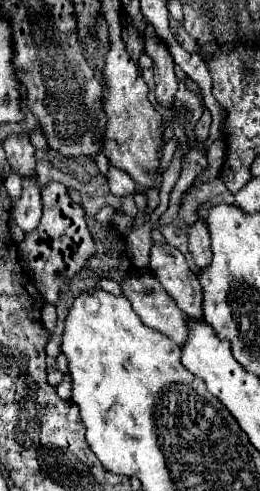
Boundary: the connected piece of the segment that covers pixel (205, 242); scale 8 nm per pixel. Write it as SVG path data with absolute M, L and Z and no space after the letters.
M203 220L195 222L193 230L189 230L189 252L199 268L207 268L211 264L211 258L213 258L211 236Z

